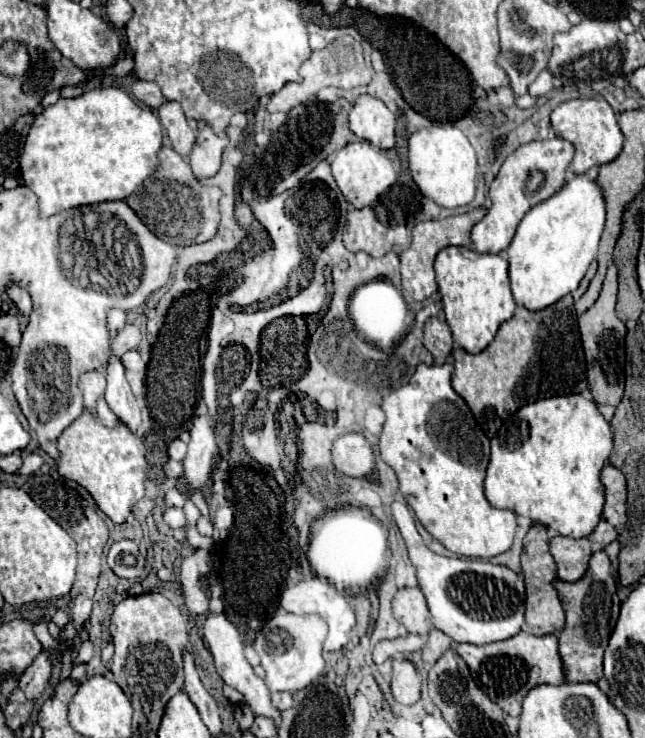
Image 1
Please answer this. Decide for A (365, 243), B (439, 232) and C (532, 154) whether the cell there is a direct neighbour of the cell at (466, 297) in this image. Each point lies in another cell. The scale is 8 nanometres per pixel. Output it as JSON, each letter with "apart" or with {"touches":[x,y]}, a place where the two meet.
{"A":"apart","B":{"touches":[435,259]},"C":{"touches":[486,253]}}

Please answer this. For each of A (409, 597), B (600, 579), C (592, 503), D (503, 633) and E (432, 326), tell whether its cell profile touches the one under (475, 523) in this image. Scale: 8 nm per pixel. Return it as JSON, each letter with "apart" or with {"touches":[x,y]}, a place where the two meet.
{"A":"apart","B":"apart","C":{"touches":[484,486]},"D":{"touches":[479,557]},"E":{"touches":[441,364]}}

